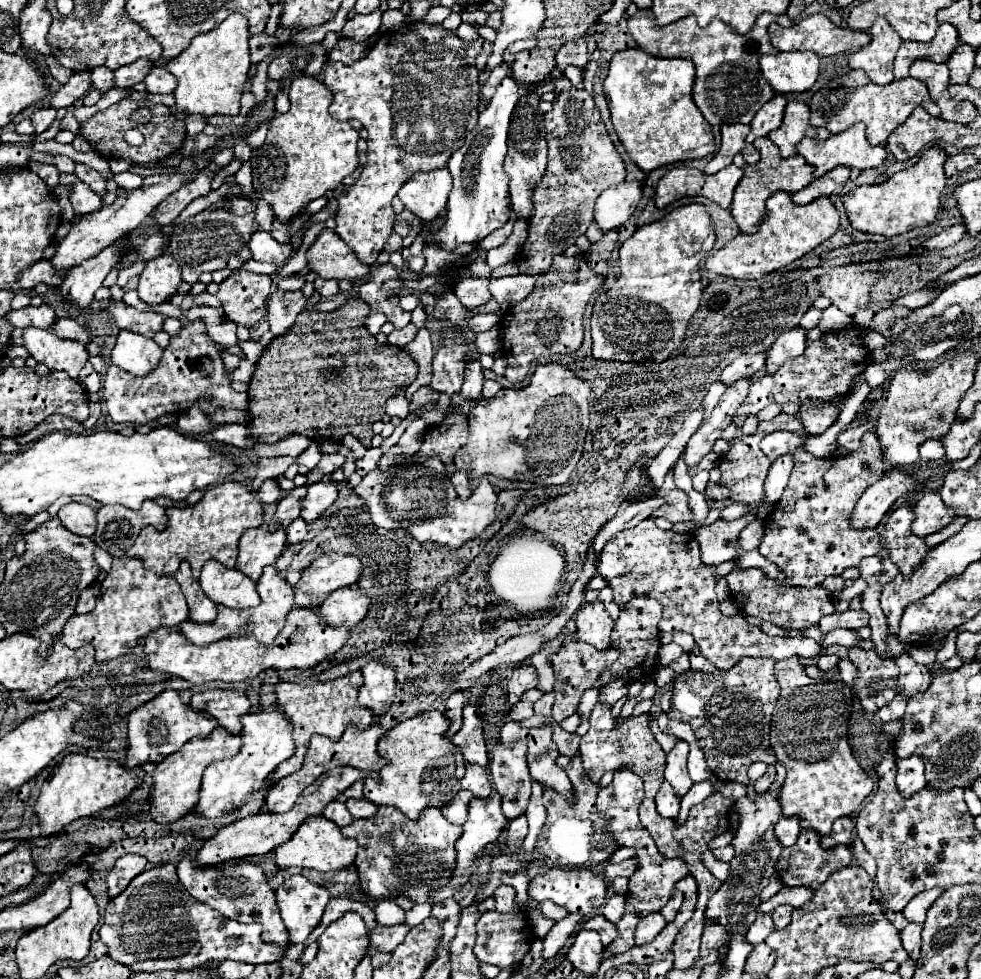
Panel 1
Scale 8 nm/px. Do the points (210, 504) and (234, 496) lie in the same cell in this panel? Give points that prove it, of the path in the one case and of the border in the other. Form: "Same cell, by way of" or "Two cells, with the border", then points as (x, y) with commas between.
Same cell, by way of (222, 499)

